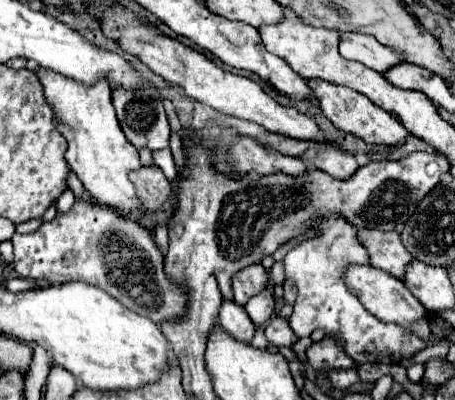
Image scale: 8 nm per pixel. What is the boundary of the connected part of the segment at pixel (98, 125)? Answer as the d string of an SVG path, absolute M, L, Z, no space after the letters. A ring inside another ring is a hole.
M39 69L37 75L43 83L45 97L59 121L59 133L69 143L69 149L65 153L69 169L79 177L91 199L119 213L143 213L143 203L139 203L135 185L129 181L129 173L141 167L139 151L127 141L117 123L115 109L111 105L111 87L105 81L85 87L47 69Z

